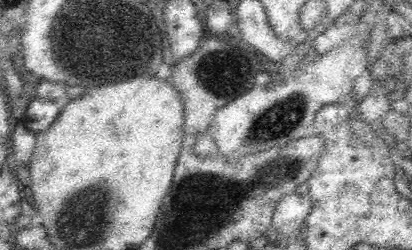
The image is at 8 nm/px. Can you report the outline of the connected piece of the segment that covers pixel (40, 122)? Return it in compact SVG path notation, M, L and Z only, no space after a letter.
M31 95L26 112L23 114L21 123L34 134L47 129L55 118L61 113L63 105L67 105L67 99L57 99L57 101L45 101Z

